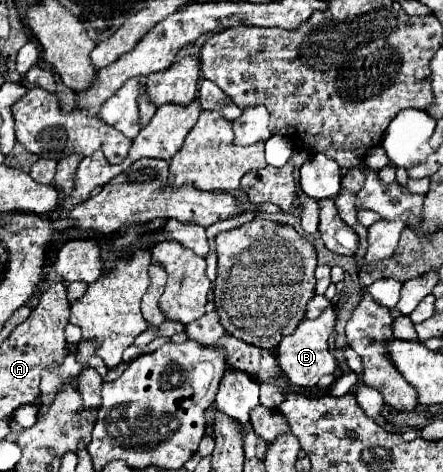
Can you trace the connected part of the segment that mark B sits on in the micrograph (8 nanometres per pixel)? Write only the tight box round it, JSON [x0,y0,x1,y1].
[276,307,336,387]

